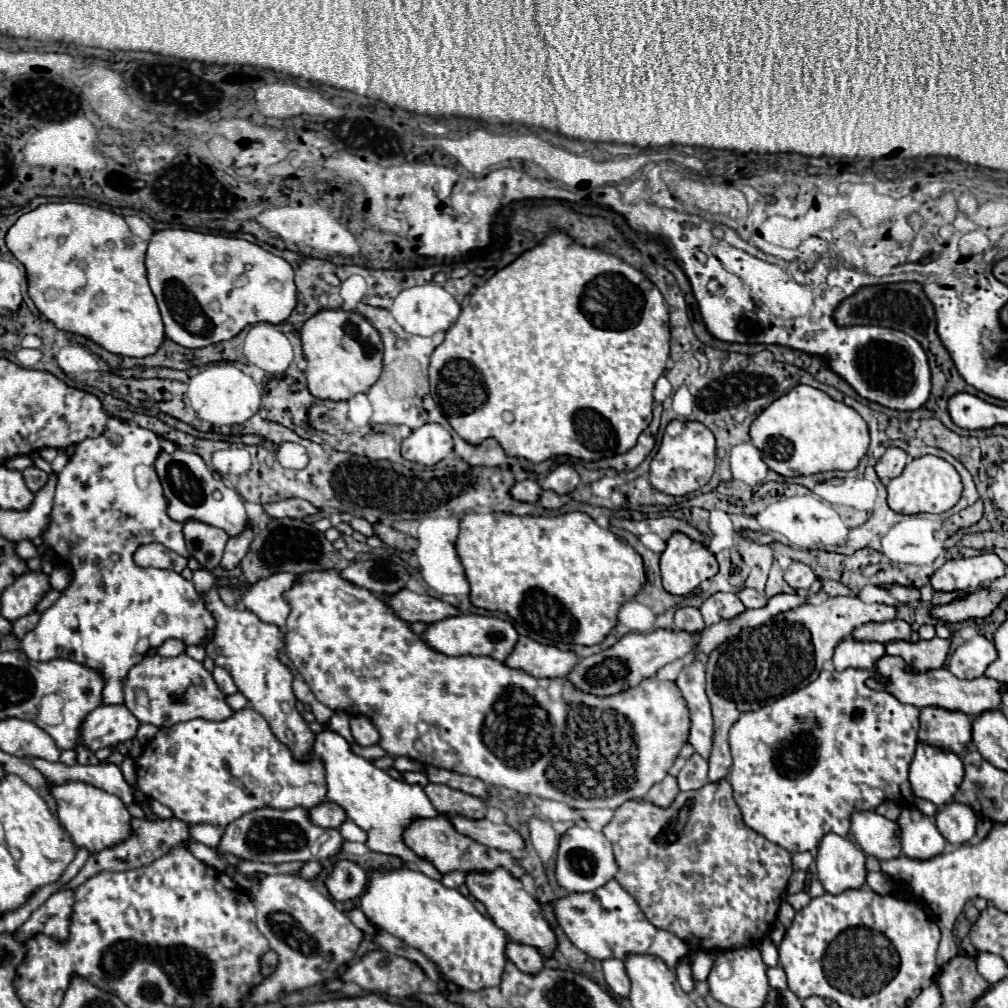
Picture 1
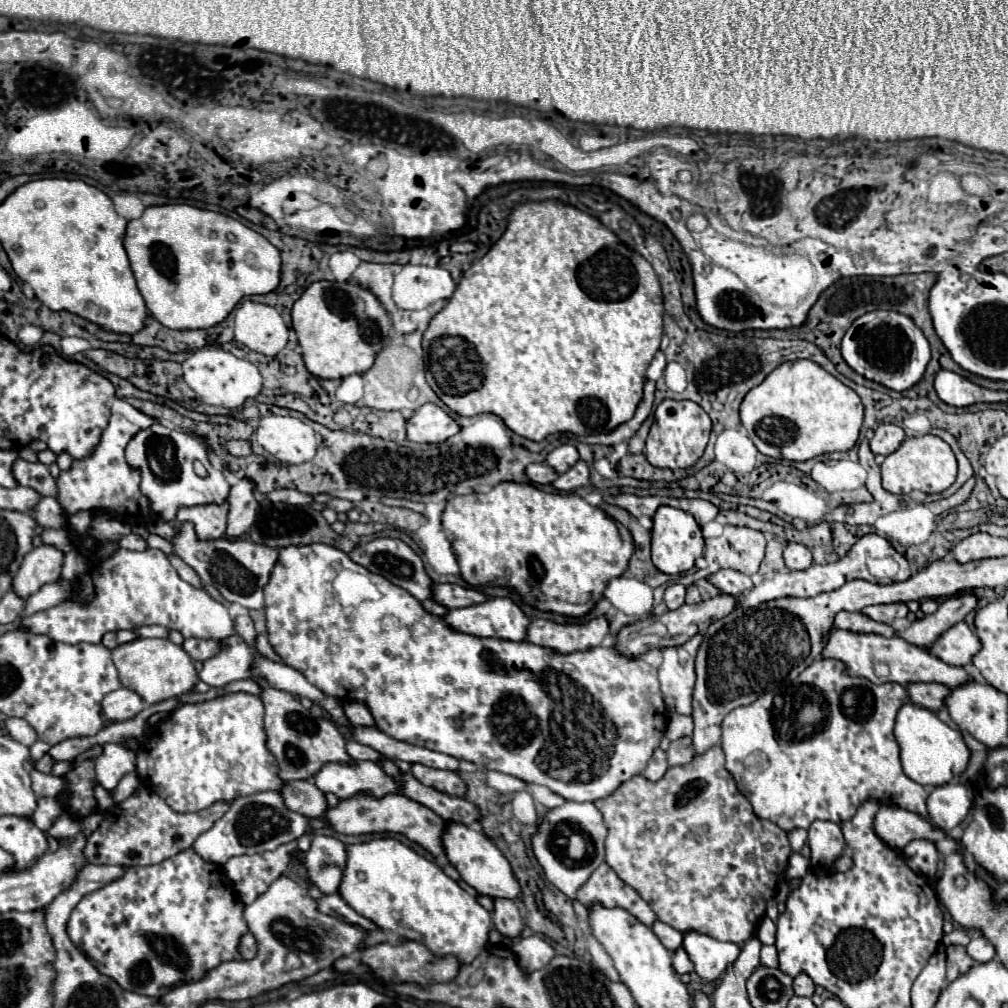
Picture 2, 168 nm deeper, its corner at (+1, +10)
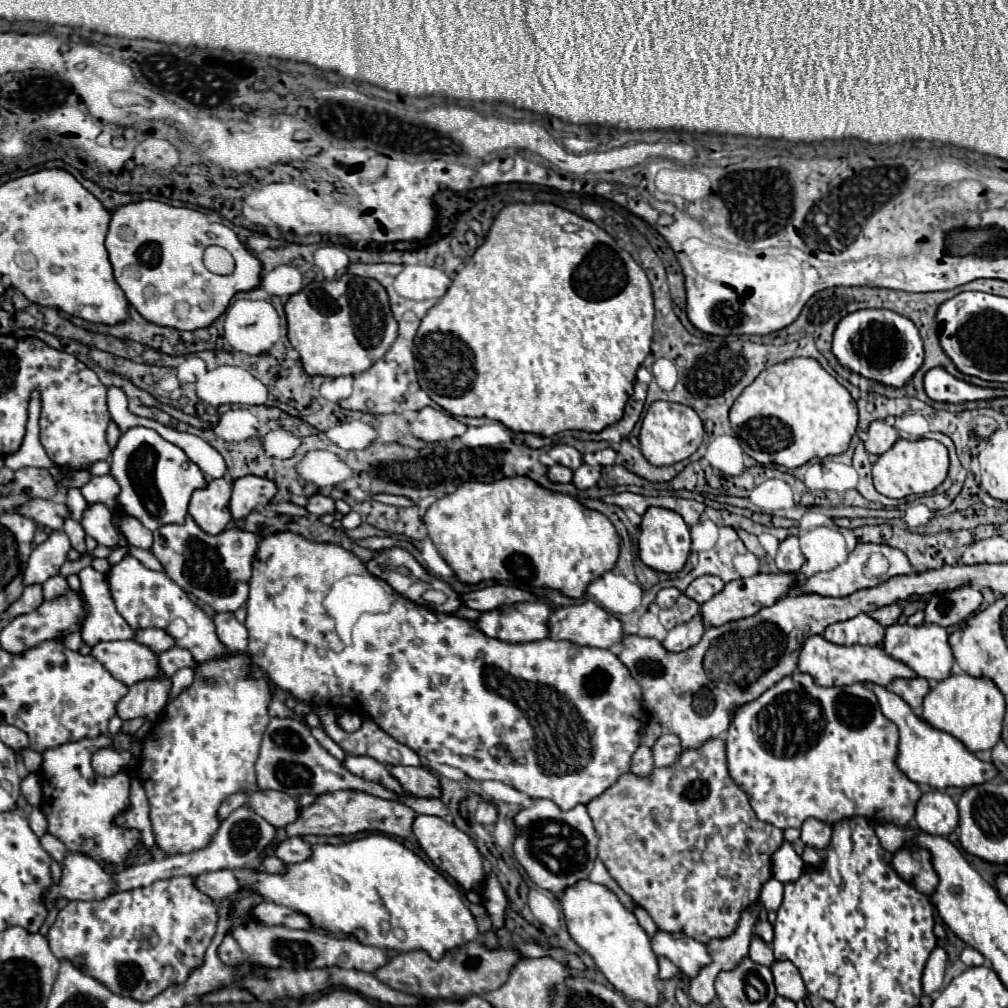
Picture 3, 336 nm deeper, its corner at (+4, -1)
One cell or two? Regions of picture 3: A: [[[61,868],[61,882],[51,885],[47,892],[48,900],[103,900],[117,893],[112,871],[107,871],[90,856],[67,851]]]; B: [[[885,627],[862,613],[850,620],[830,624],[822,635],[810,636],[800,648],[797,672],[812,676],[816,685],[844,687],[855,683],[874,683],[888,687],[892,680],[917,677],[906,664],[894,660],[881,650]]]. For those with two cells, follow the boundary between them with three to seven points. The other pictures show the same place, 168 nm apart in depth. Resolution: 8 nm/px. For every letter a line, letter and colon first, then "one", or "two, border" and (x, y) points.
A: one
B: two, border (820, 635), (839, 645), (860, 643), (880, 647)

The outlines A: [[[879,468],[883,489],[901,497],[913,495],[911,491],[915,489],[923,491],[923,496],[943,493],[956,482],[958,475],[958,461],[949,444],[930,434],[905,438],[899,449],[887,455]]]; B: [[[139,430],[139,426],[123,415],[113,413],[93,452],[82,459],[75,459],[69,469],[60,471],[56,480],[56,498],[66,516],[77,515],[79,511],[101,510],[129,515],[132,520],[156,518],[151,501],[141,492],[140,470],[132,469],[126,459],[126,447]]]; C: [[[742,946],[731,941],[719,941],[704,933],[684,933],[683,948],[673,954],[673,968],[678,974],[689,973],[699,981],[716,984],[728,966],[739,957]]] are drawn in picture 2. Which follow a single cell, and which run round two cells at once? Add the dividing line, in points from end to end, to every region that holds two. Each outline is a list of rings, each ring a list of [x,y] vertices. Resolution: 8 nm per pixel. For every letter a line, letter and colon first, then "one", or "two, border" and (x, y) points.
A: one
B: one
C: two, border (684, 948), (694, 967), (694, 974)

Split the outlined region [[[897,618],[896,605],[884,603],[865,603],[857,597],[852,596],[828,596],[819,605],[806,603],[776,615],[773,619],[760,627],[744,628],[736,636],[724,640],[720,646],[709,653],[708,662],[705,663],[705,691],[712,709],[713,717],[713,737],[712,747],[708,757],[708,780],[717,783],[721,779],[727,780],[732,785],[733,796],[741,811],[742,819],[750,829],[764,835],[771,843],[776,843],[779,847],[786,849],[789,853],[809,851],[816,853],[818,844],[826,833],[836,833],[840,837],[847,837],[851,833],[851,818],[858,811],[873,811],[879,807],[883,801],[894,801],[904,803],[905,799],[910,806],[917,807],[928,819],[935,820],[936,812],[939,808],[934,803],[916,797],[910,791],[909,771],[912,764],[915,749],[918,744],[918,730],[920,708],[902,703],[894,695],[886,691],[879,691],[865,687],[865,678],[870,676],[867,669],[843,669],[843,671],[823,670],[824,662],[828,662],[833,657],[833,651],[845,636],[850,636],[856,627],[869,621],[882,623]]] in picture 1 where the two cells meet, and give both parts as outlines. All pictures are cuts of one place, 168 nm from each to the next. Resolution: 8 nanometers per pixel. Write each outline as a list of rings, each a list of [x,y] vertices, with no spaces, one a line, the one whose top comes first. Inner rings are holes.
[[[828,596],[819,605],[806,603],[776,615],[773,619],[760,627],[744,628],[736,636],[724,640],[720,646],[709,653],[708,662],[705,663],[705,691],[712,709],[713,737],[712,747],[708,757],[708,780],[717,783],[721,779],[727,780],[728,768],[731,765],[732,756],[729,746],[729,732],[740,715],[748,711],[757,711],[764,705],[771,704],[776,699],[786,696],[798,689],[806,687],[816,680],[823,670],[824,662],[833,657],[833,651],[845,636],[850,636],[856,627],[869,621],[882,623],[897,618],[896,605],[884,603],[865,603],[857,597],[852,596]]]
[[[843,669],[821,670],[819,677],[809,683],[806,687],[798,689],[786,696],[782,696],[771,704],[764,705],[757,711],[748,711],[740,715],[734,722],[729,732],[729,746],[732,756],[731,765],[728,768],[727,781],[732,785],[733,796],[741,811],[742,819],[750,829],[764,835],[771,843],[776,843],[779,847],[786,849],[789,853],[798,853],[809,851],[816,853],[818,844],[826,833],[836,833],[840,837],[847,837],[851,833],[851,818],[858,811],[873,811],[879,807],[883,801],[894,801],[904,803],[905,799],[910,806],[917,807],[920,812],[928,819],[935,820],[936,812],[939,808],[934,803],[916,797],[914,792],[910,791],[909,771],[912,764],[915,749],[918,744],[918,730],[920,708],[913,705],[902,703],[894,695],[886,691],[879,691],[865,687],[865,678],[870,676],[870,670],[867,669]]]

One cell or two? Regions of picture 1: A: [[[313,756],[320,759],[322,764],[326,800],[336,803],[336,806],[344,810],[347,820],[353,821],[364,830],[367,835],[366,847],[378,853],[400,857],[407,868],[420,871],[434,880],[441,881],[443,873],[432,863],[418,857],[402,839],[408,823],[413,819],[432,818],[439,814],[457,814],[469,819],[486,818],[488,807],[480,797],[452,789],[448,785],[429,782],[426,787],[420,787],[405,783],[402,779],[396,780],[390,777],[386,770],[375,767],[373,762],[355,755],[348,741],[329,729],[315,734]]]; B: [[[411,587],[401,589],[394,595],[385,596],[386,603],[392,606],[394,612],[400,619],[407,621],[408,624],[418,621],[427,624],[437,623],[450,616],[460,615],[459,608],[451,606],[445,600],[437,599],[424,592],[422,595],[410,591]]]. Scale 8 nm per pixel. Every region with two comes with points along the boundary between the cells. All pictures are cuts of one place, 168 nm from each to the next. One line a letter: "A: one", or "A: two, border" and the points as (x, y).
A: two, border (423, 787), (423, 792), (438, 814)
B: one

